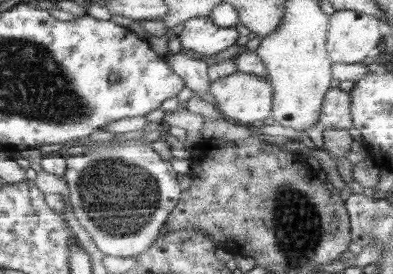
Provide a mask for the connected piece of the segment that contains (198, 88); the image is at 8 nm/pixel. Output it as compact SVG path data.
M169 51L164 59L168 60L174 73L184 80L184 85L195 92L195 96L210 93L212 80L209 76L209 66L204 60L190 58L182 52L170 54Z

